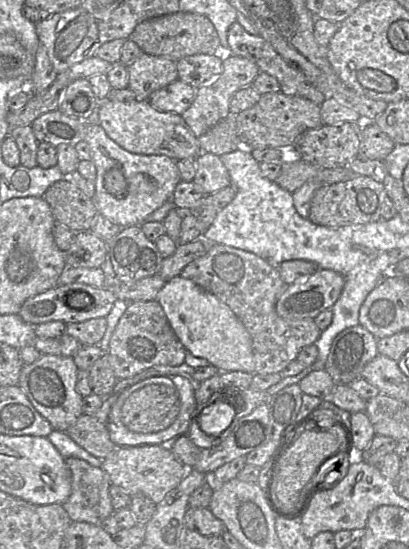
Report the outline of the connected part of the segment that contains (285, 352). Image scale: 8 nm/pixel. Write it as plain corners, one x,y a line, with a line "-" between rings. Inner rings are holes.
215,244
205,255
189,263
180,274
181,277
190,279
204,290
214,294
228,305
244,324
252,338
255,373
258,374
279,373
290,362
297,359
297,355
302,348
314,344
322,332
314,319
290,320
277,314
275,309
276,302
288,286
281,279
277,267
253,253
226,245

